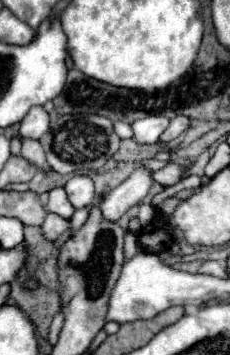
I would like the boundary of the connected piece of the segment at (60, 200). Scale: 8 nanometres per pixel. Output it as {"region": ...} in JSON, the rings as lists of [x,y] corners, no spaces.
{"region":[[[54,188],[54,190],[50,190],[48,212],[54,212],[54,214],[66,218],[66,220],[72,218],[72,214],[74,214],[74,206],[68,202],[64,188]]]}

